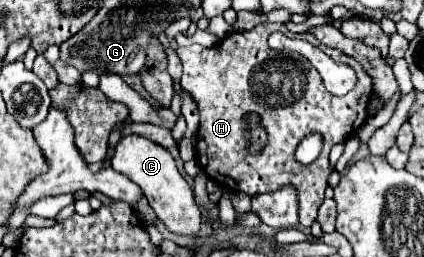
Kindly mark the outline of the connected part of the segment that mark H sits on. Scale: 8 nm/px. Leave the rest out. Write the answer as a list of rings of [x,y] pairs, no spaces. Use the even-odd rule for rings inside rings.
[[[265,22],[249,32],[231,32],[211,48],[201,44],[177,48],[183,62],[181,86],[193,94],[199,108],[201,120],[197,130],[197,162],[203,172],[231,192],[245,192],[249,196],[271,192],[285,184],[295,186],[299,190],[301,226],[309,228],[317,218],[327,178],[331,174],[329,150],[333,144],[343,142],[351,132],[359,130],[367,120],[367,102],[373,92],[373,80],[353,56],[345,56],[335,48],[339,62],[357,68],[359,82],[345,96],[329,94],[317,68],[313,68],[307,58],[277,52],[267,46],[271,32],[285,32],[285,28],[279,26],[281,24]],[[247,112],[257,112],[269,132],[267,148],[257,154],[245,152],[243,116]],[[309,130],[319,130],[325,136],[325,146],[313,164],[303,166],[293,158],[293,152]]]

